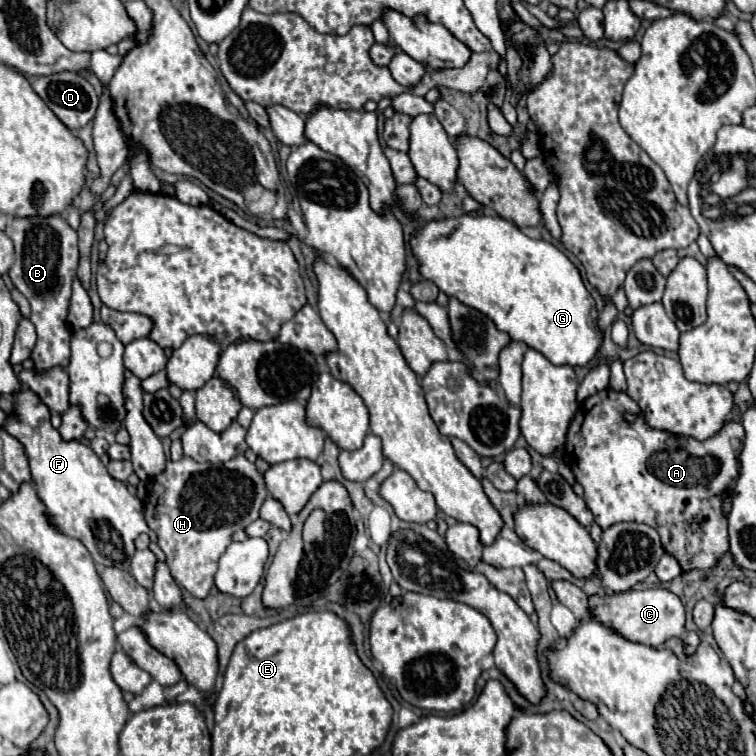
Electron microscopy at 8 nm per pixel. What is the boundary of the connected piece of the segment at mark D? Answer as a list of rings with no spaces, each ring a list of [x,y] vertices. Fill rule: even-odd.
[[[64,71],[38,77],[32,87],[50,111],[72,131],[82,129],[96,115],[98,95],[88,79],[78,73]]]

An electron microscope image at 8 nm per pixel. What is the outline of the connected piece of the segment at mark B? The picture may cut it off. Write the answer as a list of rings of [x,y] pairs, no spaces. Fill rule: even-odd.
[[[62,215],[40,217],[12,217],[6,225],[6,235],[14,241],[14,265],[10,267],[10,279],[14,287],[24,293],[32,305],[30,321],[36,327],[38,341],[32,349],[36,369],[48,369],[54,365],[66,367],[70,363],[70,339],[72,331],[66,323],[72,281],[78,265],[78,237]]]

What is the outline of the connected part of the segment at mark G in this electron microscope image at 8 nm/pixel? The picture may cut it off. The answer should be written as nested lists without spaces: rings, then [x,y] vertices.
[[[460,215],[460,217],[442,219],[442,221],[428,221],[428,223],[422,227],[422,231],[418,231],[418,233],[410,239],[410,245],[412,245],[412,249],[414,249],[414,255],[420,259],[420,273],[422,273],[422,277],[426,277],[428,281],[436,283],[438,289],[444,291],[448,297],[456,297],[460,303],[464,303],[464,305],[468,305],[468,307],[472,307],[472,309],[476,309],[476,311],[488,315],[488,317],[496,323],[496,327],[498,327],[500,331],[506,331],[514,341],[524,341],[528,347],[540,351],[550,363],[554,363],[554,365],[570,365],[570,367],[578,367],[578,365],[584,367],[584,365],[588,365],[588,363],[596,357],[596,353],[600,351],[602,341],[604,341],[604,333],[602,333],[602,329],[598,327],[598,309],[596,309],[596,303],[594,303],[590,291],[586,289],[586,285],[584,285],[584,281],[582,281],[582,275],[580,275],[580,271],[576,269],[576,265],[574,265],[560,249],[556,249],[552,243],[548,243],[548,241],[544,241],[544,239],[530,239],[530,237],[524,235],[514,223],[510,223],[510,221],[502,219],[502,217],[490,217],[490,215],[478,215],[478,217],[476,217],[476,215]]]

